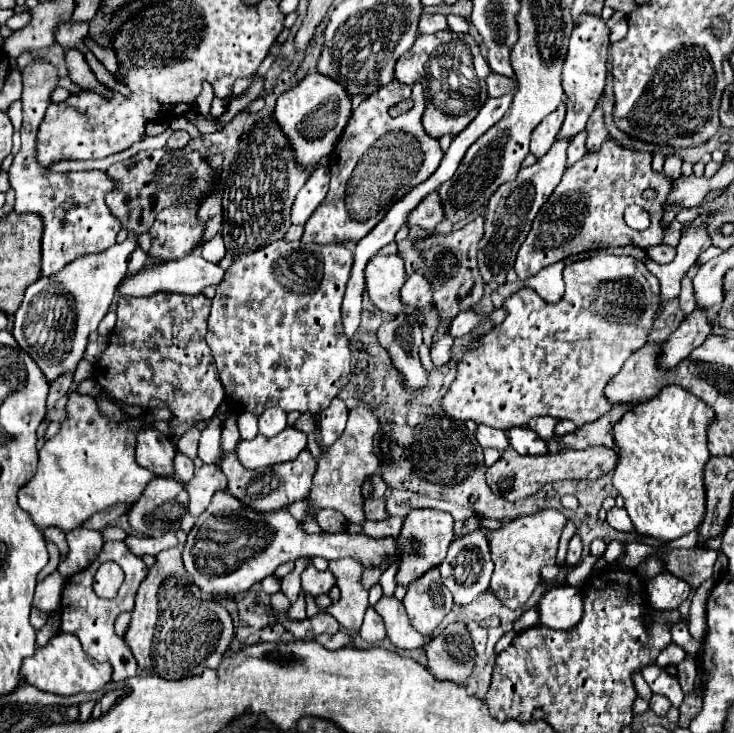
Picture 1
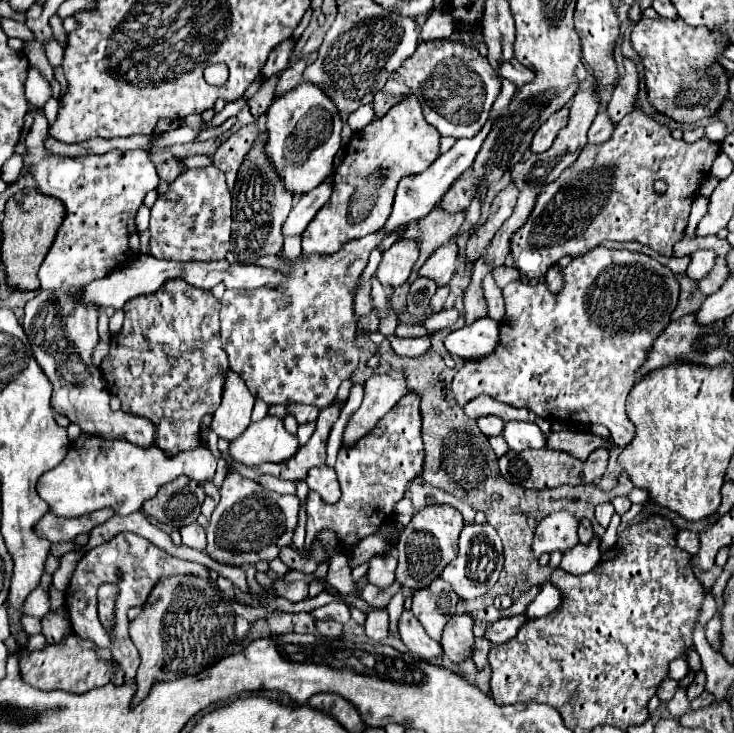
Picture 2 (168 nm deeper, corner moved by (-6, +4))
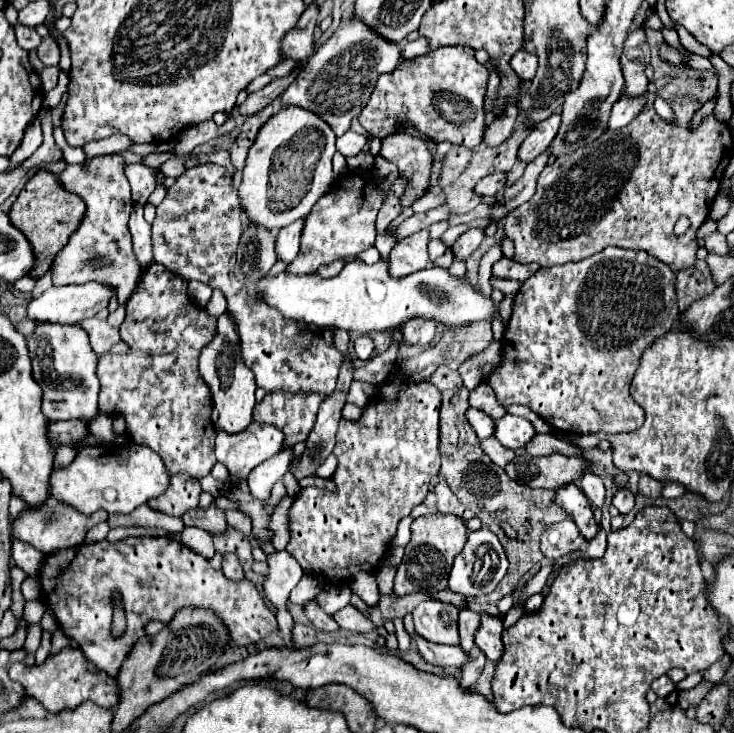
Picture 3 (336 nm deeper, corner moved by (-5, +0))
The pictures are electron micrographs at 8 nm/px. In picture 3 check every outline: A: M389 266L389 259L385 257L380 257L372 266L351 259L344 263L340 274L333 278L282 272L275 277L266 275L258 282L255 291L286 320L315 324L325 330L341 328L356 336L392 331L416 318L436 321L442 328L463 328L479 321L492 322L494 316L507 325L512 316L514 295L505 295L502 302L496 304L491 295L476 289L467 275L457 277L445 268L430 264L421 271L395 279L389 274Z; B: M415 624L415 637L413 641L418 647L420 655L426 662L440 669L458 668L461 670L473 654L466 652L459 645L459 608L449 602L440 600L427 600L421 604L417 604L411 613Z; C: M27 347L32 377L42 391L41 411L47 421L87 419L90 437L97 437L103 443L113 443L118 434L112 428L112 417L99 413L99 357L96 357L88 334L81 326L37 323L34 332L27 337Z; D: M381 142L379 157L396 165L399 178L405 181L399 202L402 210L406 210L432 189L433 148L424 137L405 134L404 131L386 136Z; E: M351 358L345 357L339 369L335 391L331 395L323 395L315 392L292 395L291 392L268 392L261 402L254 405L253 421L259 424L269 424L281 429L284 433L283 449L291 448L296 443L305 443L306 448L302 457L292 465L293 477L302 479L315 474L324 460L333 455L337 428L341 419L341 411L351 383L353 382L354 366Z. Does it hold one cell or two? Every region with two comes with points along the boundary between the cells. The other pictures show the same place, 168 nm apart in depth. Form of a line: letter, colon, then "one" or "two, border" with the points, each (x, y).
A: one
B: two, border (415, 635), (420, 635), (433, 643), (458, 645)
C: one
D: one
E: two, border (323, 397), (314, 420), (305, 442)

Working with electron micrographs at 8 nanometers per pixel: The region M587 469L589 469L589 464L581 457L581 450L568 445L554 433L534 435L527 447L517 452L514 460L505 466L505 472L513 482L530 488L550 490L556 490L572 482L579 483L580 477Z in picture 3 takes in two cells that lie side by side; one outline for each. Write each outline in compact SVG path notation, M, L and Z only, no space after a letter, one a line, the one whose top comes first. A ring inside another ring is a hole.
M537 433L528 442L525 452L530 456L549 456L550 454L563 454L563 456L581 456L578 447L568 445L567 442L556 437L554 433Z
M525 450L517 452L505 472L513 482L530 488L556 490L575 482L579 483L583 472L589 469L587 460L581 456L530 456Z

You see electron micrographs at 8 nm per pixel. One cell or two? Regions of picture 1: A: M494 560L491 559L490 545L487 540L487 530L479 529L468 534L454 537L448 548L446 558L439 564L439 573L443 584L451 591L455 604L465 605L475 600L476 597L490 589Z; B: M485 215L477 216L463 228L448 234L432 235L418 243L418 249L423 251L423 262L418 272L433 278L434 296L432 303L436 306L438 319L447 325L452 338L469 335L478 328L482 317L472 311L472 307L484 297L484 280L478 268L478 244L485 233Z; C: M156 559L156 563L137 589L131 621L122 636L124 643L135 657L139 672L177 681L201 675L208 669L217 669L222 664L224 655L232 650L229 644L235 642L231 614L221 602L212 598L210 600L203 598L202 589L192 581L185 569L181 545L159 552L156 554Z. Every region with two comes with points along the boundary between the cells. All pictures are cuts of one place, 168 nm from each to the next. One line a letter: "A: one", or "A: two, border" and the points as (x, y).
A: one
B: two, border (471, 309), (461, 309), (447, 325)
C: one

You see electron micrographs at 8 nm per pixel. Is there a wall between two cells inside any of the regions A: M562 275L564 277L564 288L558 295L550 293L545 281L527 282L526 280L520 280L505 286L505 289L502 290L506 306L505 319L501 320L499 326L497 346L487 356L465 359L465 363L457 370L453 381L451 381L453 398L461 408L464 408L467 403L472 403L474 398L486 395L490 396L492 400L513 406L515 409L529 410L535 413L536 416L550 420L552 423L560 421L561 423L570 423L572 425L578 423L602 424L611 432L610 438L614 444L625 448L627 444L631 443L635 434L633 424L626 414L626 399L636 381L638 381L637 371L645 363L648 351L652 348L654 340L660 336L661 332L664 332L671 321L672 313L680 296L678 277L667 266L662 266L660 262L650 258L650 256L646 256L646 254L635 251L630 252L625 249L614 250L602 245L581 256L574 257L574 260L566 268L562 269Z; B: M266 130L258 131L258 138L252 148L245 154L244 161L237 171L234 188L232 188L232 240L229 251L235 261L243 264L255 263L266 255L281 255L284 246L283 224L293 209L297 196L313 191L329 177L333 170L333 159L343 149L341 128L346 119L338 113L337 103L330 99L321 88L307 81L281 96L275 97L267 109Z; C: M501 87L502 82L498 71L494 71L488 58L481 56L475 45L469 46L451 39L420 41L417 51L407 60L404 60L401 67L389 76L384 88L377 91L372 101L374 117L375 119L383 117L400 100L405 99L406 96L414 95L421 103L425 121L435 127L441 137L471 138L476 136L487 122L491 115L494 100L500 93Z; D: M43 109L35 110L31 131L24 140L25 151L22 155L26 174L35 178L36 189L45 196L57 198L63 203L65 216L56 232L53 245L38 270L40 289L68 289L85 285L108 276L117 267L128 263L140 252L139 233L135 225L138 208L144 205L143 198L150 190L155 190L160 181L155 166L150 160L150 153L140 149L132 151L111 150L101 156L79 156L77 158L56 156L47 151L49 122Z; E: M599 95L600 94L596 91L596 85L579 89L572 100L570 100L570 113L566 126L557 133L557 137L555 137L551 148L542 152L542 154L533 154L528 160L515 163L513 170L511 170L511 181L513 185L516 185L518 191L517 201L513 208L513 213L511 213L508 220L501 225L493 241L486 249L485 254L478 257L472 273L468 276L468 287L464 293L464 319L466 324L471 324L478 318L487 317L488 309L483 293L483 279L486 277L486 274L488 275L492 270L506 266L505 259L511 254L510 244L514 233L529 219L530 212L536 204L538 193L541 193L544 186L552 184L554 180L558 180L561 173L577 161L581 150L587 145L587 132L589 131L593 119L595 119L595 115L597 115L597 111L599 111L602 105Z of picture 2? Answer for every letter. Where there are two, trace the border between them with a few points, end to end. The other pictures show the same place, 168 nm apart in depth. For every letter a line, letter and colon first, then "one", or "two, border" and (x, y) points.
A: one
B: two, border (266, 130), (265, 153), (273, 165), (273, 169), (281, 178), (284, 187), (296, 196)
C: one
D: one
E: one

